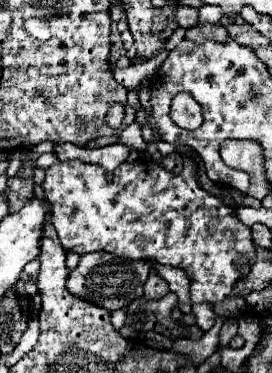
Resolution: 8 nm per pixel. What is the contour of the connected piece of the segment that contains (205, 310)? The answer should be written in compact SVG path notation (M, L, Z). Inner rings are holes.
M206 302L206 304L194 304L192 312L194 312L194 316L196 316L196 324L198 324L202 330L212 328L214 318L216 318L216 312L214 312L212 304L208 304L208 302Z

